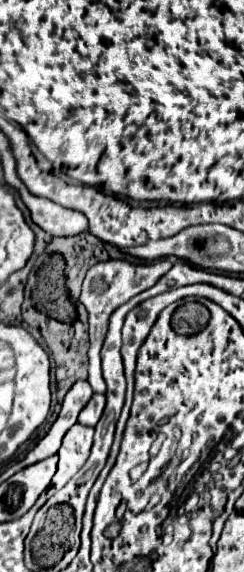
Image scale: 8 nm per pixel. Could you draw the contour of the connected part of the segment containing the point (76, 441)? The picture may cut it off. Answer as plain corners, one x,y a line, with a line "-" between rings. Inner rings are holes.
74,424
64,440
62,440
62,446
58,450
58,470
52,478
52,486
42,494
44,500
40,502
40,506
54,494
58,492
86,462
88,454
90,454
90,448
92,448
92,434
94,434
94,428
86,428
82,424

